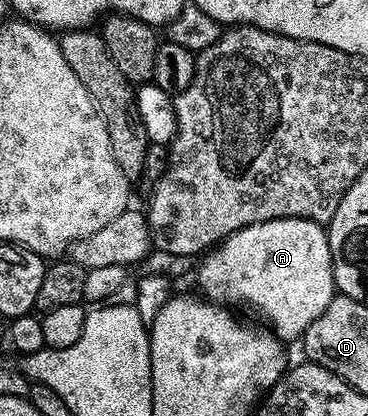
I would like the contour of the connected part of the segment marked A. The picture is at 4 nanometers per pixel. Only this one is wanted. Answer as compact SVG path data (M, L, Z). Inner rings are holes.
M303 217L261 221L228 235L197 262L197 273L205 300L223 307L251 305L283 343L297 342L336 296L327 230Z

